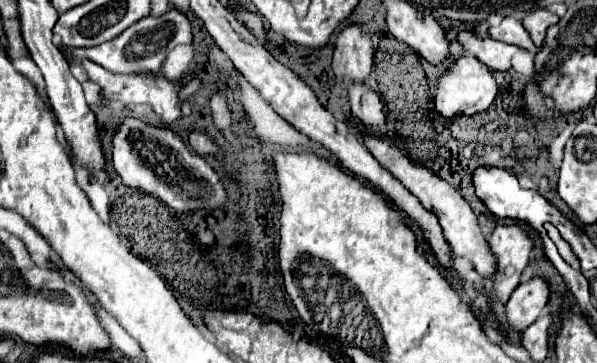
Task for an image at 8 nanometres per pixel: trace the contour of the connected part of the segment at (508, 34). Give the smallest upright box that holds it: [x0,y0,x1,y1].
[488,17,536,53]

